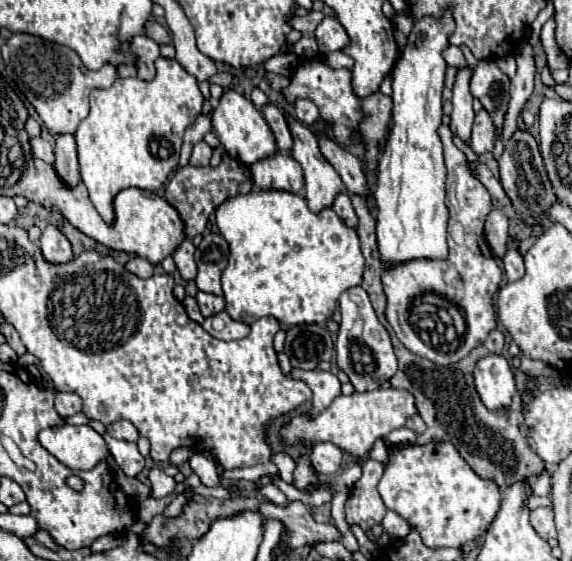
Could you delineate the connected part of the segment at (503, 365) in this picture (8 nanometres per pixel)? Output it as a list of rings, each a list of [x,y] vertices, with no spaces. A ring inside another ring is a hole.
[[[493,354],[481,358],[475,366],[473,376],[479,398],[491,412],[507,408],[511,404],[511,398],[517,392],[517,388],[511,366],[503,356]]]

